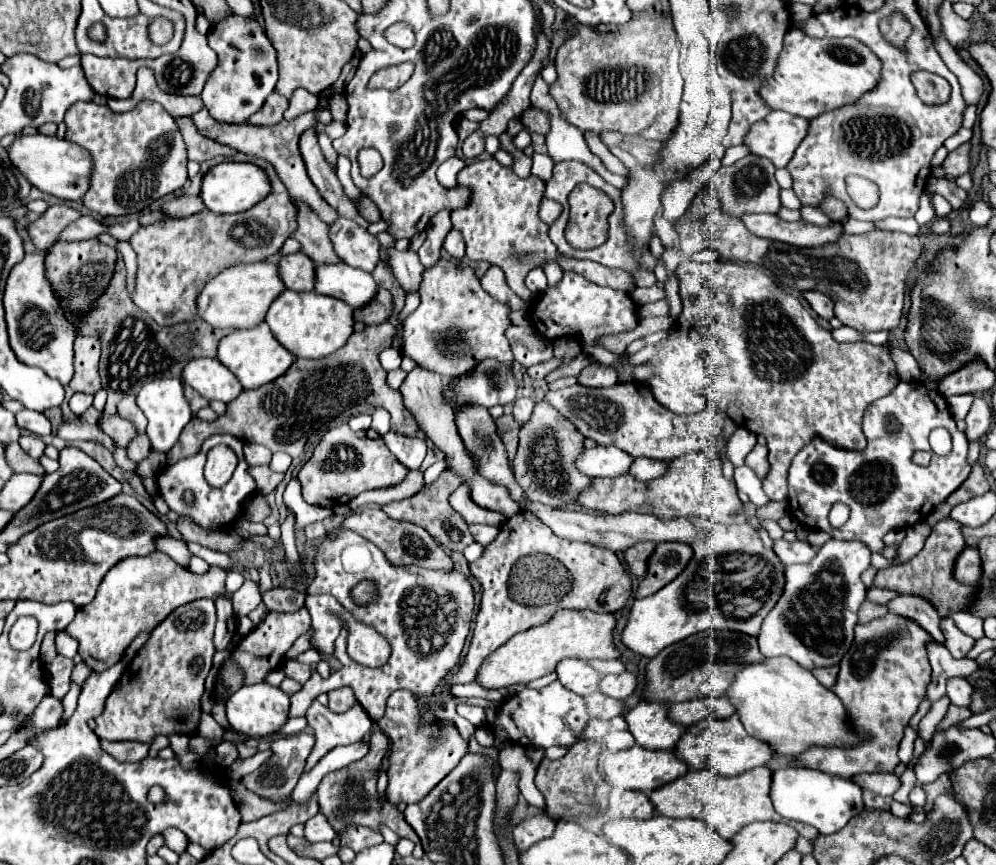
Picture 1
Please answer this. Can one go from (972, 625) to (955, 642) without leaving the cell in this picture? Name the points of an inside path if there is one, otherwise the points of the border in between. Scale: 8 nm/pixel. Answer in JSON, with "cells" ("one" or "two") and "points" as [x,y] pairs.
{"cells":"two","points":[[950,617],[964,634],[976,640]]}

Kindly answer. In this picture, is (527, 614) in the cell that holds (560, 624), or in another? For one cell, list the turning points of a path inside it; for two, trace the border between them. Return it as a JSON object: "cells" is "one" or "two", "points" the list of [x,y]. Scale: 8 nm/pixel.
{"cells":"two","points":[[477,676],[482,662],[494,650],[505,644],[514,634],[544,624],[552,616],[555,616],[558,610],[593,610],[599,613],[616,614]]}

